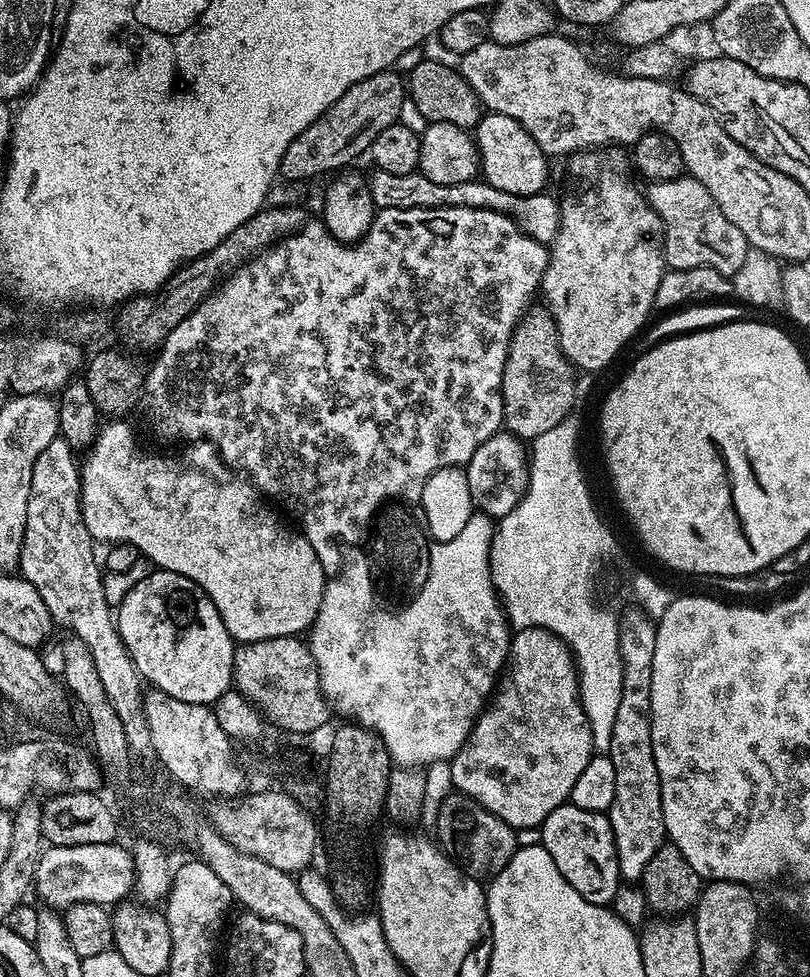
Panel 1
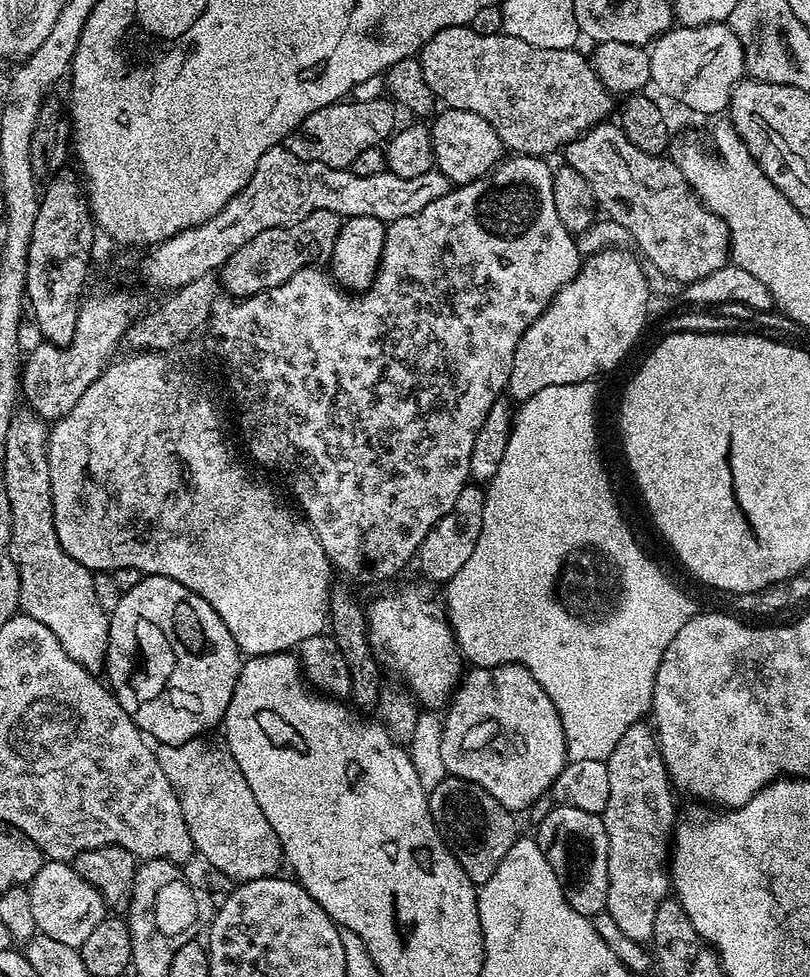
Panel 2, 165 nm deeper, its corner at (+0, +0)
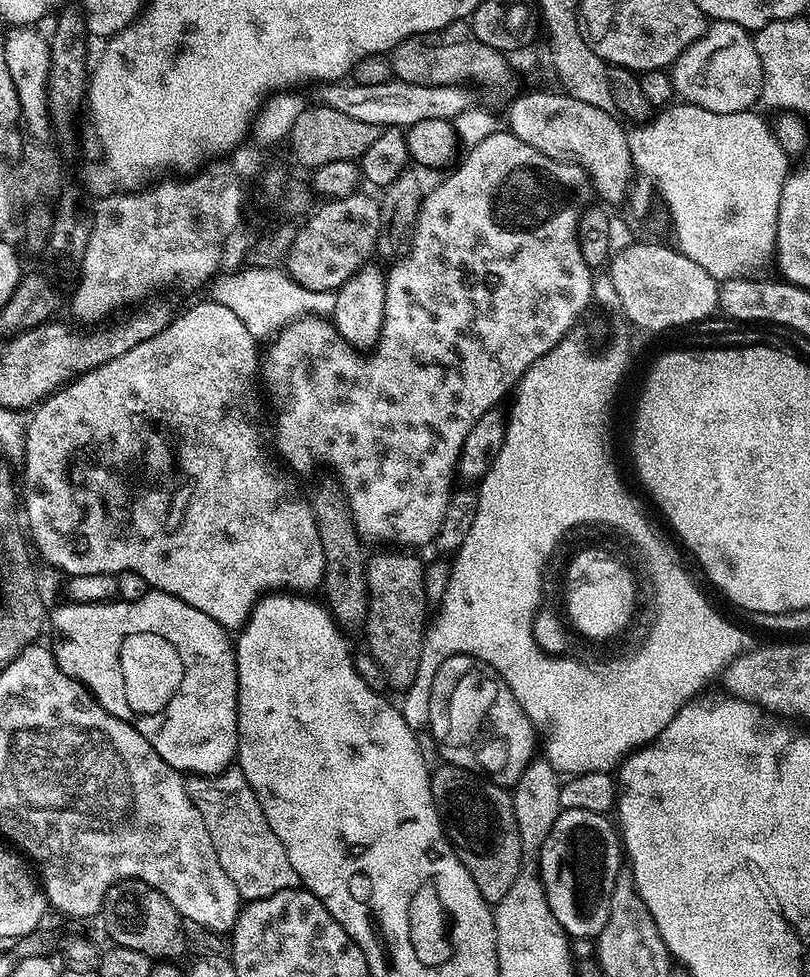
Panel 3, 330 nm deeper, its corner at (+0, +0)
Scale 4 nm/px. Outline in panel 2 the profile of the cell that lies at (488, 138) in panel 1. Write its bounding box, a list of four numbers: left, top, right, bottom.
[430,107,506,186]

